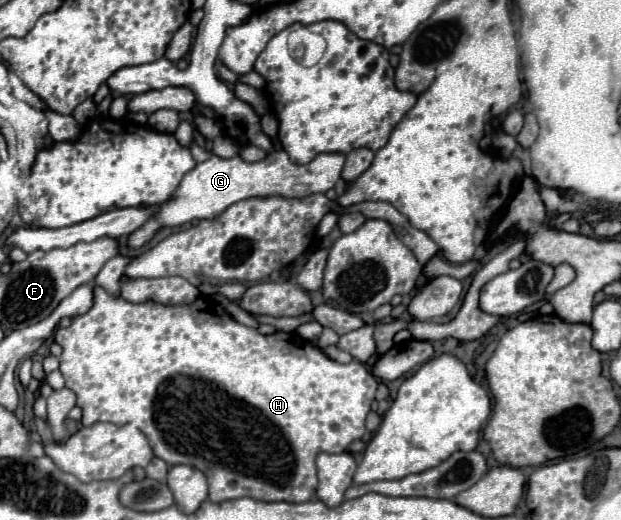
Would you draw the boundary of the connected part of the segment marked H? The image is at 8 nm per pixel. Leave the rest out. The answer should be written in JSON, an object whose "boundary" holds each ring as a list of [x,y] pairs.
{"boundary":[[[95,286],[95,306],[79,316],[73,318],[69,328],[59,328],[55,332],[55,342],[63,346],[63,354],[59,358],[61,374],[65,378],[65,386],[71,388],[77,394],[77,406],[83,410],[83,426],[93,426],[95,422],[113,422],[113,424],[127,424],[135,422],[141,426],[141,432],[151,442],[151,448],[157,458],[165,460],[169,466],[187,464],[197,470],[203,470],[207,476],[207,500],[211,502],[225,502],[235,498],[255,498],[263,502],[291,502],[291,504],[303,504],[303,502],[317,502],[317,469],[315,458],[321,452],[345,452],[347,446],[353,440],[359,440],[365,434],[365,418],[371,410],[371,402],[375,398],[375,378],[367,370],[363,362],[349,362],[339,364],[317,346],[311,346],[307,340],[299,338],[295,340],[295,334],[287,332],[275,332],[269,336],[259,334],[253,328],[247,328],[233,320],[225,308],[213,300],[211,296],[199,296],[197,302],[189,306],[161,306],[155,302],[145,304],[131,304],[123,298],[115,298],[107,294],[101,286]]]}

